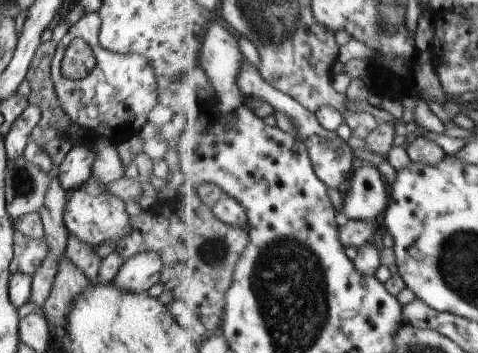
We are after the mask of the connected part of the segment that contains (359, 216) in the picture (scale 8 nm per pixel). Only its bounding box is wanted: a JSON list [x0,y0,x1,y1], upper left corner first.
[342,163,391,222]

